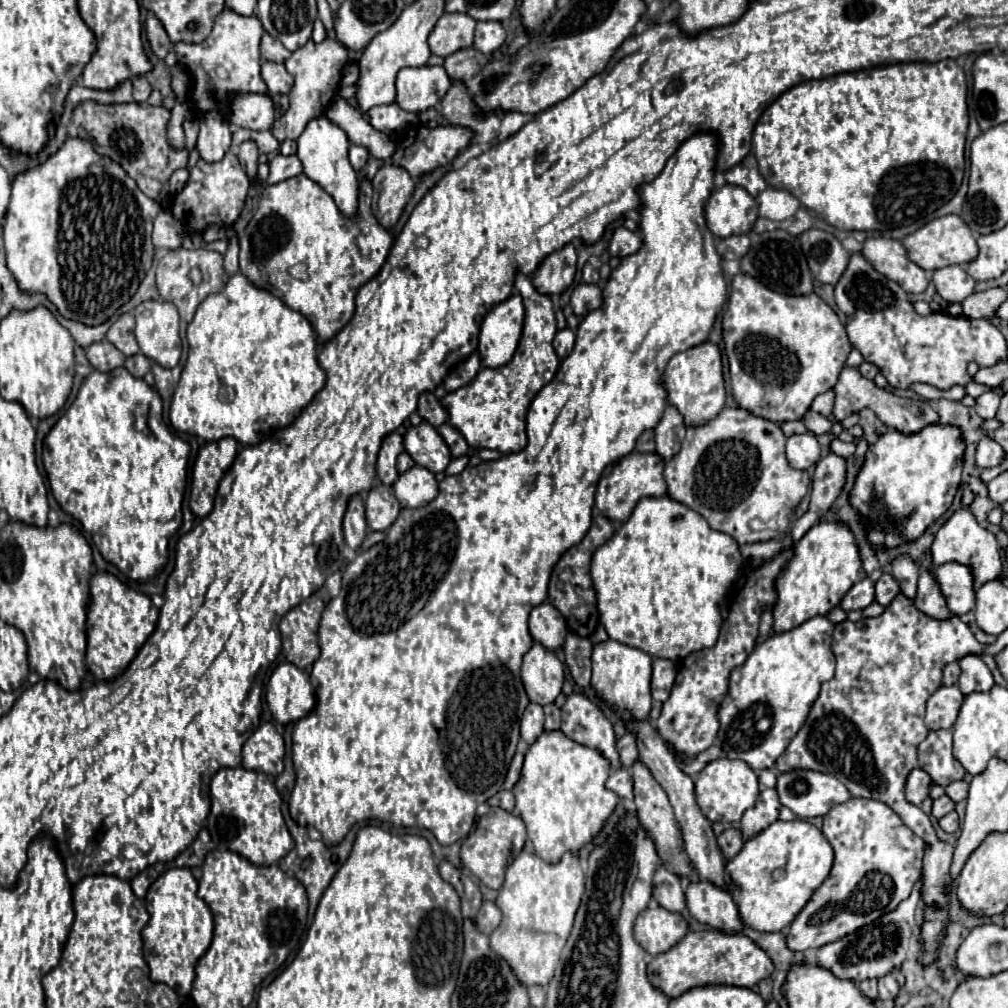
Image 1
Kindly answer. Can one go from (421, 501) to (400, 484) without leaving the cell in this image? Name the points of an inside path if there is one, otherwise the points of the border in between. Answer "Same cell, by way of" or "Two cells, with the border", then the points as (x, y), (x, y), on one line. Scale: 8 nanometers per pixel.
Same cell, by way of (411, 494)

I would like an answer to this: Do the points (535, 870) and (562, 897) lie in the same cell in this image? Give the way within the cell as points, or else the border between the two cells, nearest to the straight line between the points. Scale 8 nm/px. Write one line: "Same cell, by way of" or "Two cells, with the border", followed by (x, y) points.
Same cell, by way of (552, 888)

